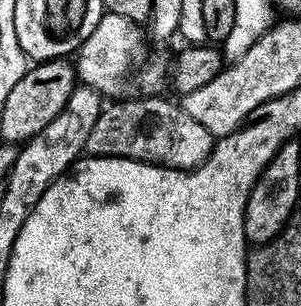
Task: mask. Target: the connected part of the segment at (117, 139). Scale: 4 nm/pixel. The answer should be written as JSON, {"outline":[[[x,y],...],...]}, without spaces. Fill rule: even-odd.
{"outline":[[[130,99],[107,106],[96,117],[92,133],[88,133],[85,154],[120,156],[122,159],[135,159],[141,163],[151,163],[157,167],[171,167],[177,171],[192,171],[199,167],[214,148],[216,136],[208,133],[177,103],[166,99]]]}

